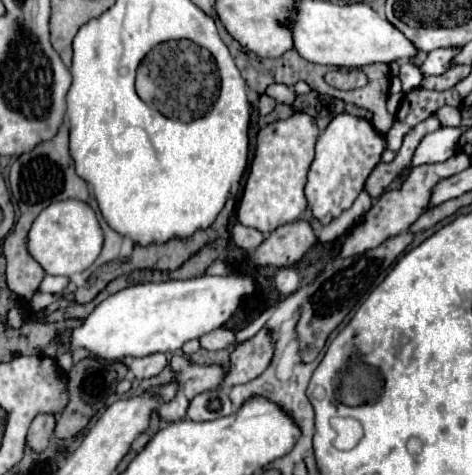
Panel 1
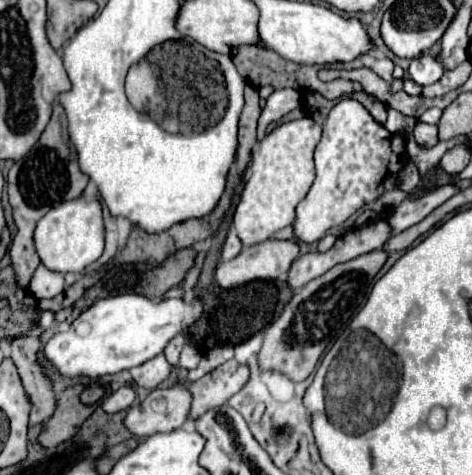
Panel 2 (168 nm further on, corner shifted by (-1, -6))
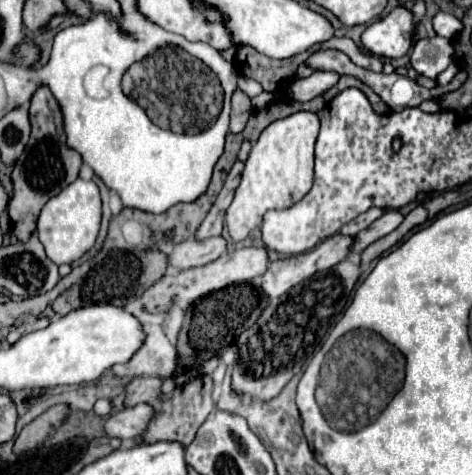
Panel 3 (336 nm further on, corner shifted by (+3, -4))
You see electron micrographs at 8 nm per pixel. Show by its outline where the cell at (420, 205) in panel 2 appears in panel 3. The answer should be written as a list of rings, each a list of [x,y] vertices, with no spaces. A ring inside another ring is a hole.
[[[388,209],[380,219],[376,219],[368,229],[360,231],[356,235],[356,243],[352,247],[352,251],[362,251],[366,249],[370,243],[378,241],[380,237],[392,233],[400,223],[404,221],[404,215],[398,211],[398,209]]]

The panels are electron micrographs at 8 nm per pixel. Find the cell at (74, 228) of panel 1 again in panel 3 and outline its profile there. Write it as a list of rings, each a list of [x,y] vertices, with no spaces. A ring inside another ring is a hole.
[[[76,179],[66,189],[62,189],[56,197],[52,197],[38,219],[38,237],[44,245],[46,257],[50,257],[56,265],[68,263],[72,265],[84,253],[88,253],[98,237],[100,231],[100,217],[102,217],[102,203],[100,193],[94,181]]]

